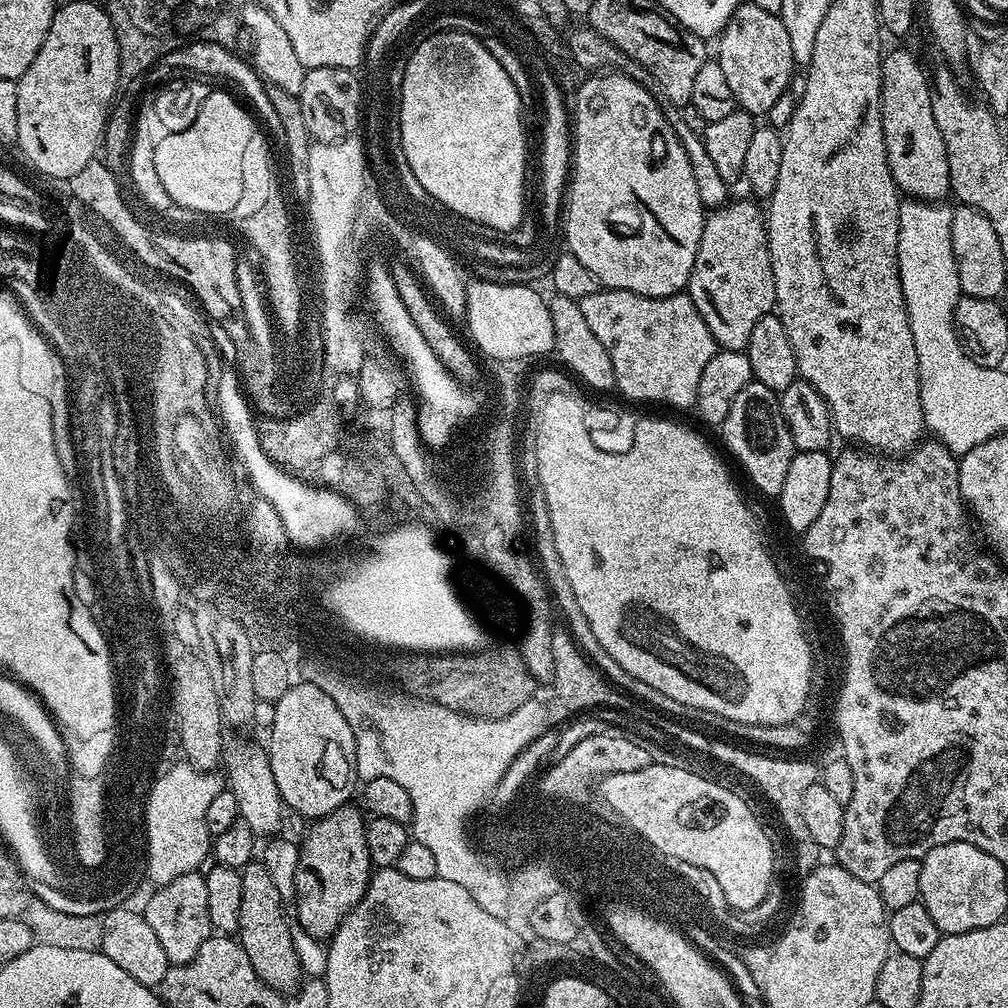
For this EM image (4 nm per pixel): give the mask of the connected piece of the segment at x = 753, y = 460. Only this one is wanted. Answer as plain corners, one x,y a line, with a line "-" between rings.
751,380
742,386
738,398
734,398
734,403
730,405
730,414
726,414
722,431
725,446
736,455
737,462
744,467
753,486
772,498
779,497
782,482
786,482
786,470
790,470
794,455
790,430
782,418
779,395
770,390
770,386

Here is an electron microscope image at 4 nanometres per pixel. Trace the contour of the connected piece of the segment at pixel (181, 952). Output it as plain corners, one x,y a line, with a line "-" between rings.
199,871
187,872
178,878
169,880
155,889
156,893
148,900
148,905
142,908
146,922
154,929
159,945
166,952
166,958
171,965
185,964
198,954
202,942
214,935
210,922
210,910
206,907
206,882

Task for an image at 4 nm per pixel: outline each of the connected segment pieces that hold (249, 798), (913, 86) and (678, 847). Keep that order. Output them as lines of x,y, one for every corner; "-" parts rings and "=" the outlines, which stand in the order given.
256,744
227,745
222,756
223,767
228,767
227,787
238,798
240,819
244,820
256,838
271,838
283,833
286,805
278,794
278,782
274,782
274,770
270,770
270,758
263,747
=
904,48
885,51
880,61
880,117
888,165
897,189
905,197
926,202
943,201
950,192
946,142
934,122
933,87
915,56
=
657,762
630,774
610,774
603,777
599,784
599,799
604,804
608,803
613,808
611,811
625,825
628,823
633,829
628,828
637,837
648,843
660,840
673,856
683,857
684,861
696,860
698,866
712,868
712,873
720,876
722,890
728,892
730,906
749,908
751,904
756,904
756,900
760,900
760,896
764,896
764,884
768,884
768,840
760,836
763,826
756,828
759,820
754,818
749,807
737,795
689,771
676,770

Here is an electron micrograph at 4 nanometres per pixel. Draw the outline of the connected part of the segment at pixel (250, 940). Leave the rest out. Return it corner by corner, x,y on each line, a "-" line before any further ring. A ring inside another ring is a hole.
260,858
253,859
240,872
242,878
242,911
238,913
236,932
242,950
250,957
254,974
276,992
292,994
302,983
300,956
296,953
297,937
292,936
290,916
284,913
286,902
279,896
270,873

